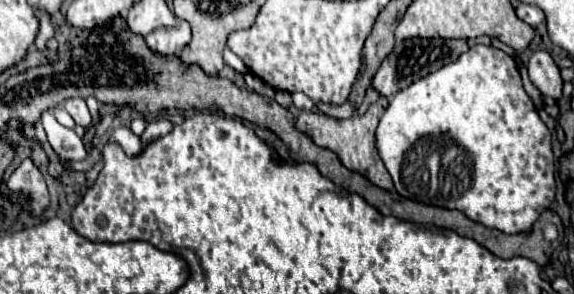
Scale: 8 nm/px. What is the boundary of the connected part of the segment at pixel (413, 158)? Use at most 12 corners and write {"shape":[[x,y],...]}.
{"shape":[[474,45],[398,91],[402,197],[528,233],[552,135],[514,57]]}

